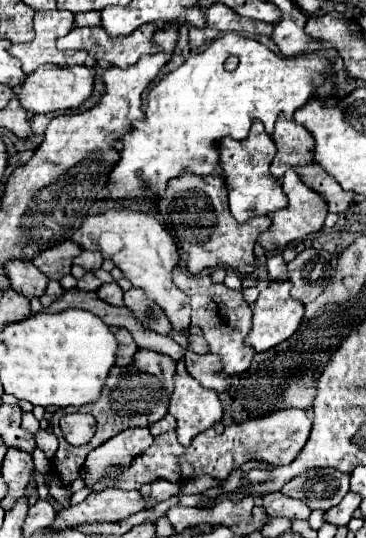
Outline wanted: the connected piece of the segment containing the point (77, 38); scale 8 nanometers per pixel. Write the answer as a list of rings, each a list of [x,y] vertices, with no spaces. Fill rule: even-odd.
[[[145,24],[141,28],[137,28],[135,34],[129,36],[109,36],[103,28],[73,28],[65,38],[57,40],[57,48],[59,50],[87,50],[89,58],[93,58],[93,62],[105,60],[117,68],[129,68],[131,64],[135,64],[141,56],[145,54],[157,54],[159,46],[153,42],[153,36],[157,32],[155,24]]]

